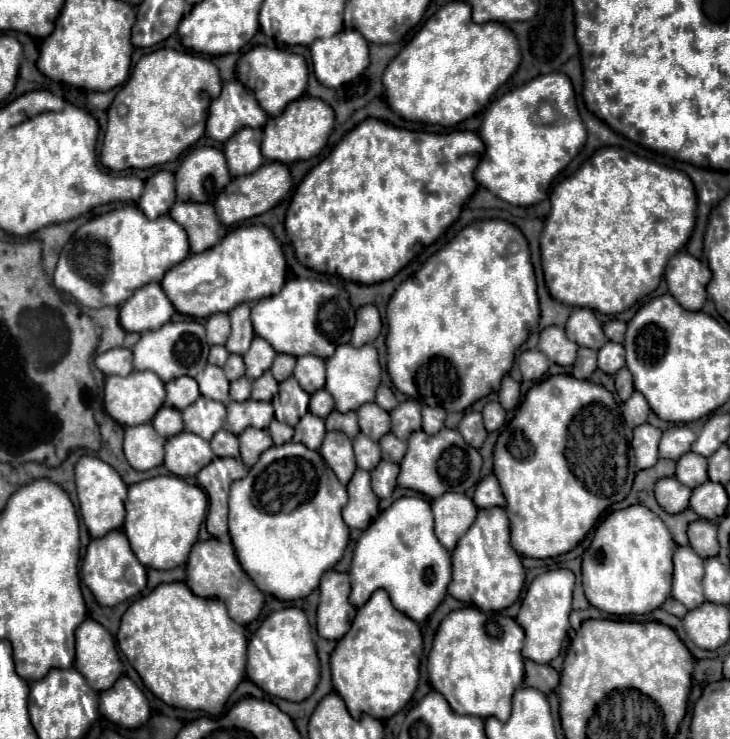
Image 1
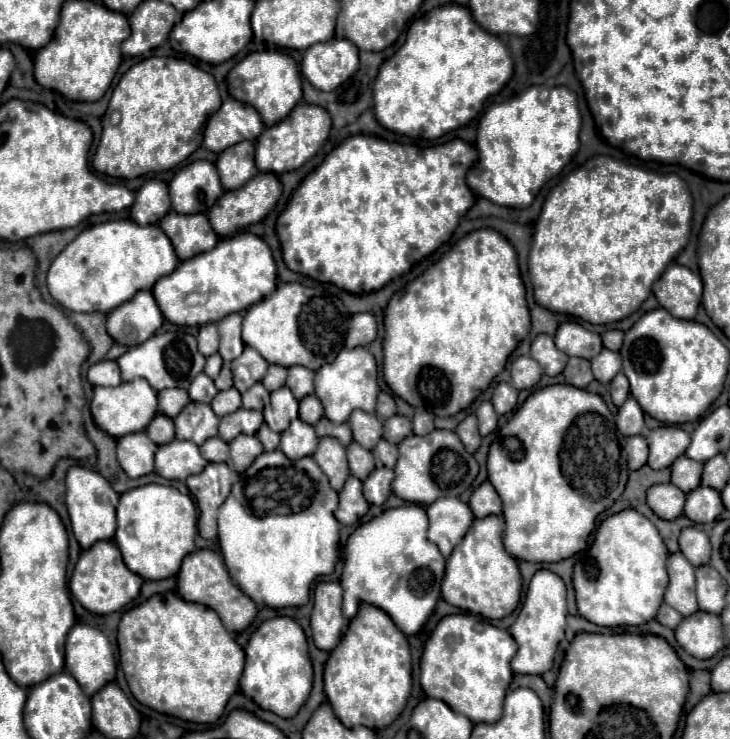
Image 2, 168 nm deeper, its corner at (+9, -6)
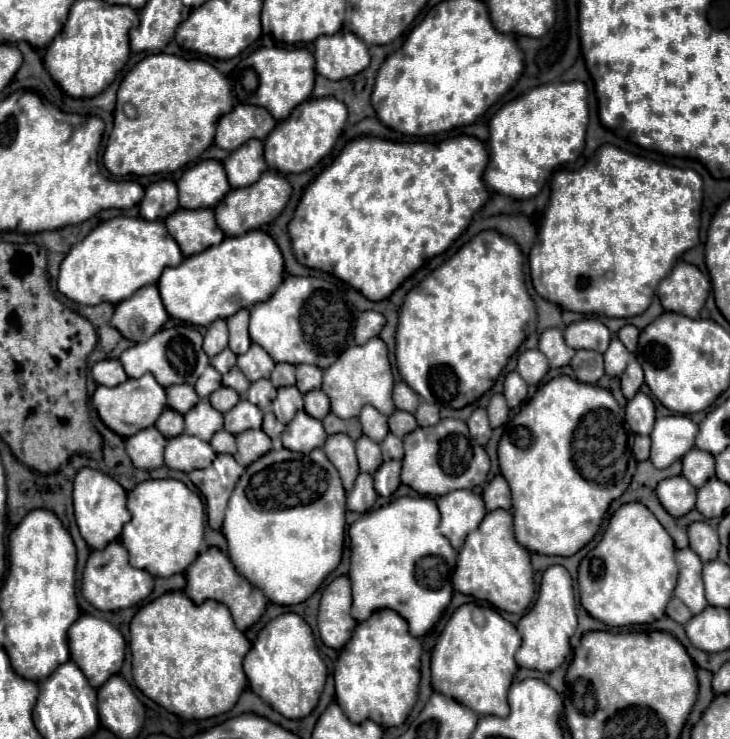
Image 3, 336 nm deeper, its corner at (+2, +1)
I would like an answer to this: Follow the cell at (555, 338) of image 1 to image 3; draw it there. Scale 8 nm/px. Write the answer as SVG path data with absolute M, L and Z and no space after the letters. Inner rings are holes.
M546 329L540 335L540 351L548 357L550 367L564 367L574 357L574 349L566 345L560 329Z

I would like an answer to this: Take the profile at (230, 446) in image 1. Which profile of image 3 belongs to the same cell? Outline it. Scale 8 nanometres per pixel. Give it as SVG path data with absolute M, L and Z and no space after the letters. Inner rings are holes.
M218 431L212 439L210 439L210 445L216 453L228 453L228 455L234 455L236 453L236 437L226 433L226 431Z

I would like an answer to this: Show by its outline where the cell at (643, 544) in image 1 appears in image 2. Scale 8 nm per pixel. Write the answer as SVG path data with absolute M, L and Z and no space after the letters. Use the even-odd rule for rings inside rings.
M629 508L629 510L617 512L609 518L605 518L595 532L593 546L589 548L585 558L575 566L575 572L573 572L573 588L575 588L575 596L577 596L579 614L583 618L587 618L589 622L593 622L597 626L607 626L607 628L639 626L639 624L653 620L663 602L663 592L669 582L667 568L665 568L667 556L669 556L669 552L657 532L657 528L651 524L651 520L647 520L637 510Z

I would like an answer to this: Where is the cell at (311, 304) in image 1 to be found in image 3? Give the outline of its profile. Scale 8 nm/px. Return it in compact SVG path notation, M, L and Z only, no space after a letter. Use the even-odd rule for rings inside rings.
M288 275L284 277L282 285L276 289L276 293L268 301L262 301L251 307L248 333L251 341L262 345L262 349L266 349L266 353L270 353L270 357L274 357L276 363L280 361L290 363L290 365L310 363L310 365L318 365L320 369L326 369L342 353L346 337L352 331L352 319L354 315L334 283L318 279L318 277Z

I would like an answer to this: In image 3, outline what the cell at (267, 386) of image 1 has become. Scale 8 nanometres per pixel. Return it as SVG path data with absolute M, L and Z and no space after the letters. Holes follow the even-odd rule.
M262 379L262 381L254 381L246 393L246 399L254 405L258 405L262 411L270 409L272 401L276 397L276 389L274 385L268 381L268 379Z

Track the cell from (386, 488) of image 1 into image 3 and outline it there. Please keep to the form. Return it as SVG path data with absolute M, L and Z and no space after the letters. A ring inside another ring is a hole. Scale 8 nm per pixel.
M386 461L374 475L374 487L378 495L390 497L400 485L400 461Z

